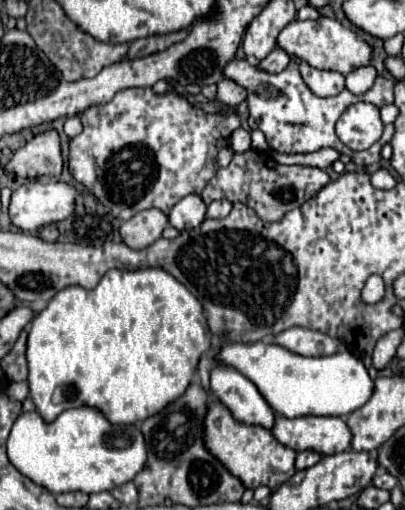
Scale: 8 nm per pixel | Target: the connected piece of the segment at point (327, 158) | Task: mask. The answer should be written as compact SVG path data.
M321 149L315 153L299 153L299 155L283 155L283 153L271 153L271 155L281 165L303 165L303 167L319 167L319 169L331 167L341 157L341 153L335 149Z

